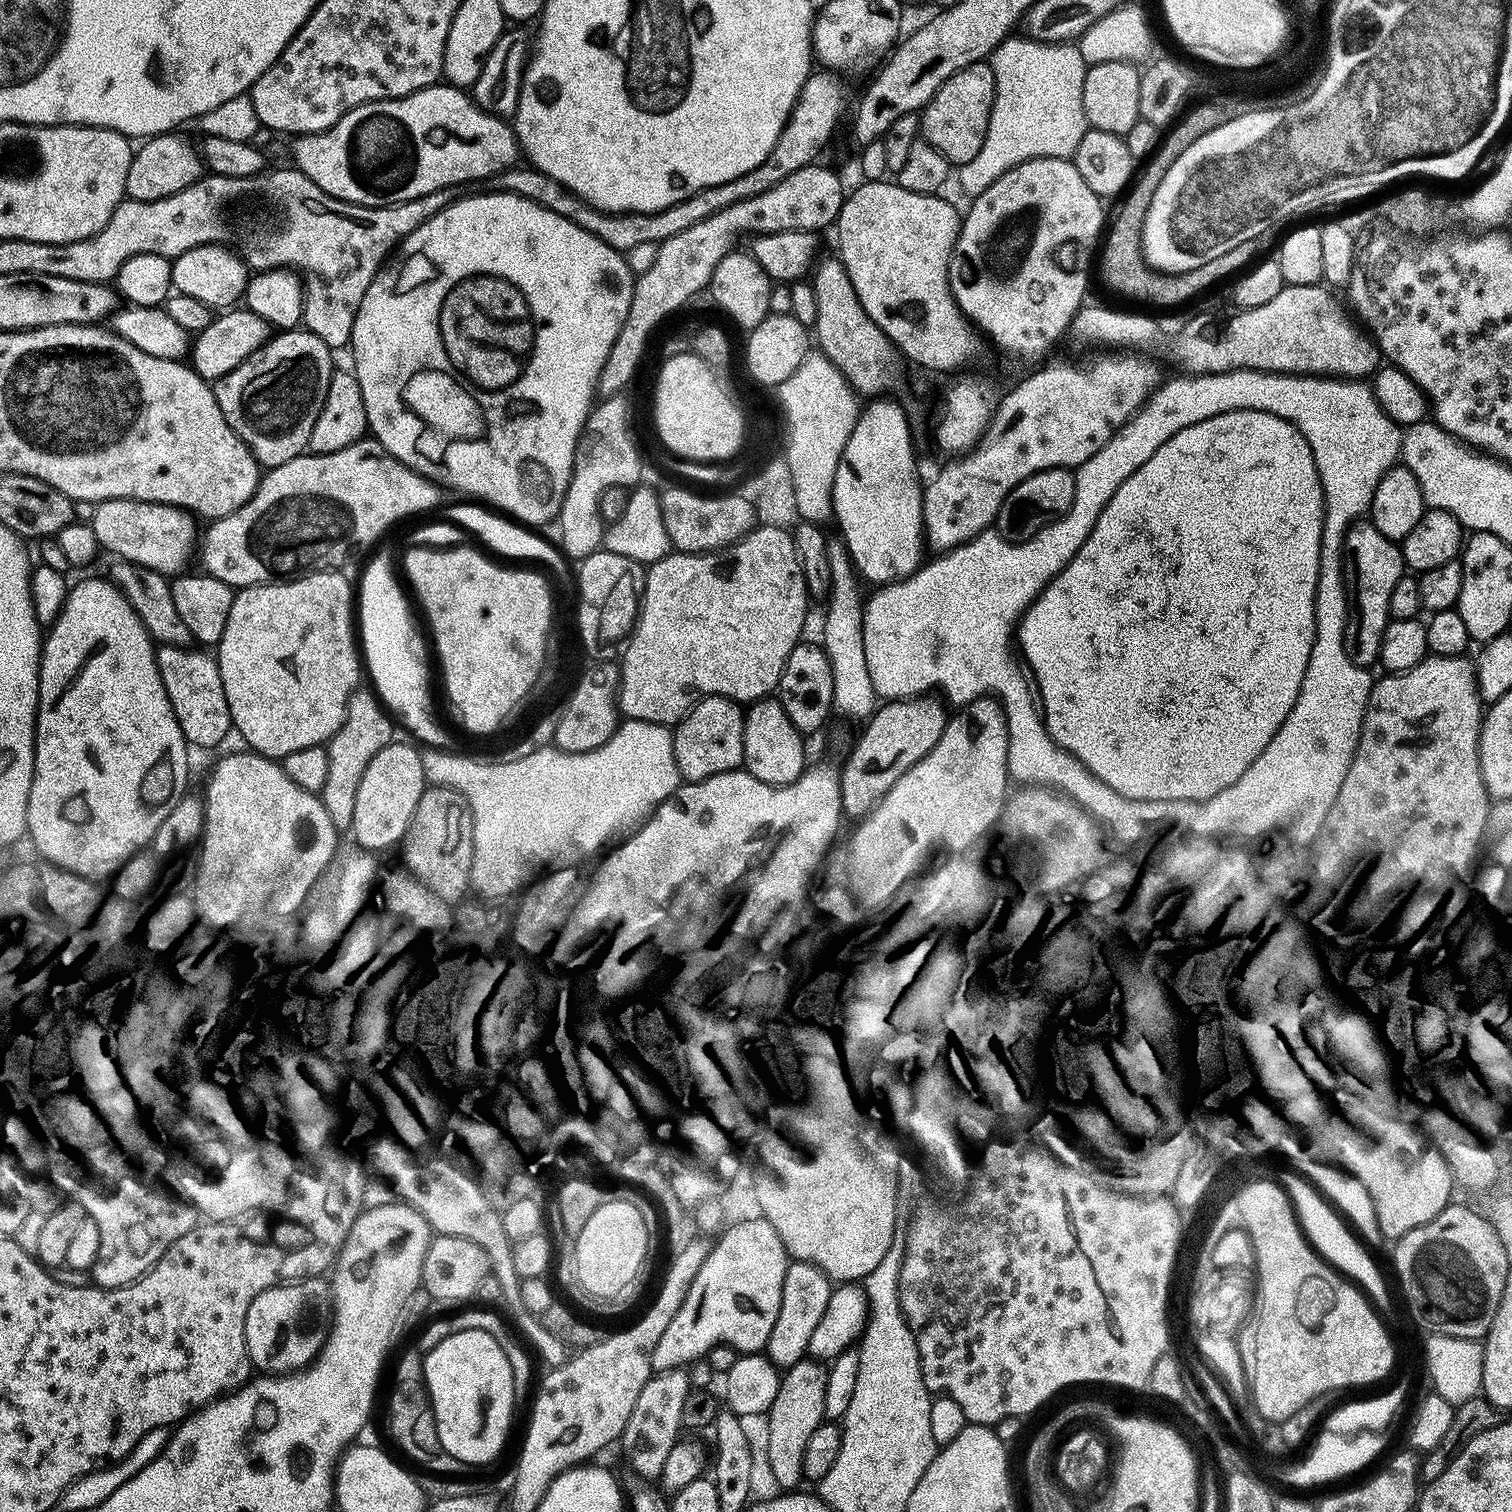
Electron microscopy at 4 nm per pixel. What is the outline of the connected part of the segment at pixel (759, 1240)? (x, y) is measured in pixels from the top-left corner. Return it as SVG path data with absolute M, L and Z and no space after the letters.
M763 1216L750 1222L729 1223L695 1274L678 1314L654 1347L653 1373L683 1369L691 1360L707 1357L720 1344L735 1348L740 1354L763 1353L778 1319L782 1278L786 1278L789 1263L778 1230Z

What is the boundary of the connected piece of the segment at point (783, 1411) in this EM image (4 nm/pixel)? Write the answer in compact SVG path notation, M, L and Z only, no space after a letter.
M805 1358L781 1375L778 1398L770 1406L767 1415L770 1422L770 1465L775 1473L775 1481L782 1490L796 1490L804 1480L802 1458L810 1434L825 1423L826 1378L828 1368L821 1361Z

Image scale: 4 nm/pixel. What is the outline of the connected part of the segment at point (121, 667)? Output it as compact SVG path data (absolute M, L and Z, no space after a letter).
M103 578L73 583L69 587L60 617L47 629L40 649L40 701L36 707L34 774L26 806L27 839L32 839L33 846L44 855L41 857L47 863L70 870L87 880L103 882L107 876L108 879L115 877L124 864L151 845L153 838L158 834L158 826L162 826L166 819L166 814L170 814L170 810L174 810L176 803L189 791L188 752L190 753L190 745L184 739L182 726L178 726L178 718L174 718L170 698L166 698L166 686L162 686L154 641L143 625L142 618L112 580Z

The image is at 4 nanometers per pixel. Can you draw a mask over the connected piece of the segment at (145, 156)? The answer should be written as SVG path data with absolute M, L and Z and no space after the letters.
M180 134L149 136L141 143L144 144L141 148L135 149L130 162L130 174L126 174L124 194L127 199L154 202L158 198L170 198L202 179L206 169L197 145L191 144L184 136L176 135Z

